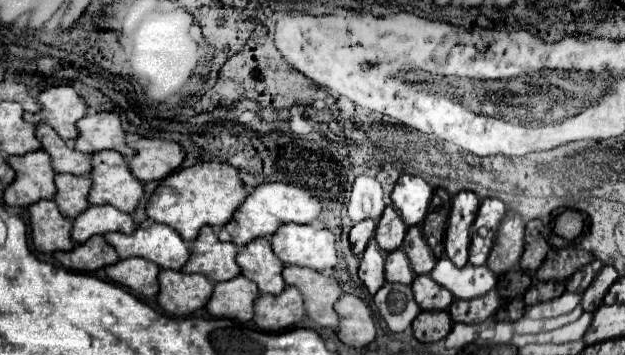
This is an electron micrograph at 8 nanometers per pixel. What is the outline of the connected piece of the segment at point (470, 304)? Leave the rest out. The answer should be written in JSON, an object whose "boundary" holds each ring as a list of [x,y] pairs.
{"boundary":[[[491,290],[489,294],[481,296],[481,298],[473,298],[473,300],[453,300],[453,304],[449,306],[449,316],[453,318],[453,322],[465,322],[465,324],[477,324],[477,322],[485,322],[487,318],[491,318],[499,308],[499,294],[495,290]]]}

